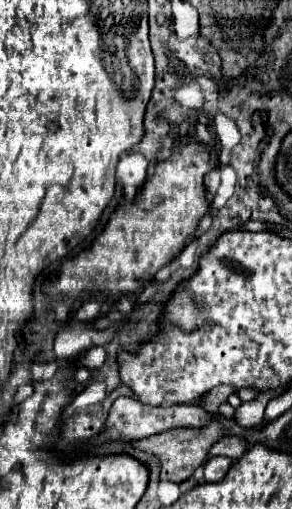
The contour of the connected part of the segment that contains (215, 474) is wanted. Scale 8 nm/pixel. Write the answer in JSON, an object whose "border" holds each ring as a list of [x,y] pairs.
{"border":[[[213,457],[205,463],[205,481],[207,483],[215,483],[221,481],[225,477],[225,473],[231,467],[231,459],[227,457]]]}

